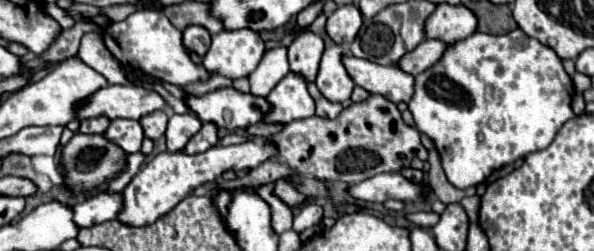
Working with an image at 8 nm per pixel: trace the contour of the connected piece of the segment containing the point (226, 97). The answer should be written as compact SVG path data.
M231 87L207 93L203 97L189 95L187 103L199 115L201 121L213 121L223 129L235 129L235 131L259 123L265 111L269 109L263 97L245 95Z

